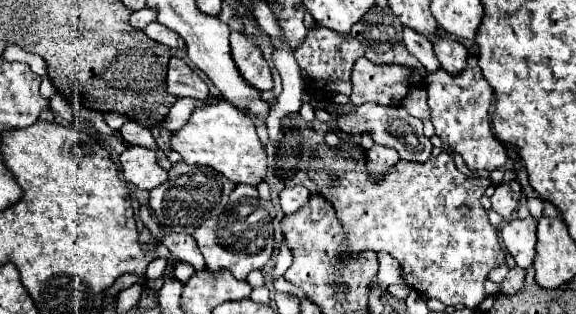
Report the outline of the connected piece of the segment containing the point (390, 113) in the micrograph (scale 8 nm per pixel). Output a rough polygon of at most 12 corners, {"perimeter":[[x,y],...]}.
{"perimeter":[[375,103],[339,115],[339,131],[369,133],[399,159],[421,163],[433,145],[421,119]]}

